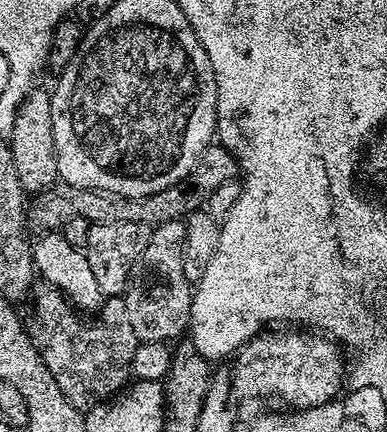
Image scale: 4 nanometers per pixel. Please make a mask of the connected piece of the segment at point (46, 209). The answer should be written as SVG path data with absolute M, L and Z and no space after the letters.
M211 144L207 146L205 152L192 164L192 168L186 176L176 180L176 184L168 184L168 188L160 188L160 192L155 194L145 194L142 198L125 198L119 194L107 194L101 190L94 190L91 186L73 186L64 181L57 181L49 186L47 190L41 191L34 203L28 206L28 222L31 227L39 226L39 231L52 232L57 228L65 227L68 220L73 218L87 218L92 224L95 222L115 222L116 220L128 220L129 222L140 222L143 224L157 224L169 221L172 218L181 219L191 212L199 209L203 205L204 199L209 196L220 184L228 180L238 178L240 174L238 161L234 159L221 144Z

